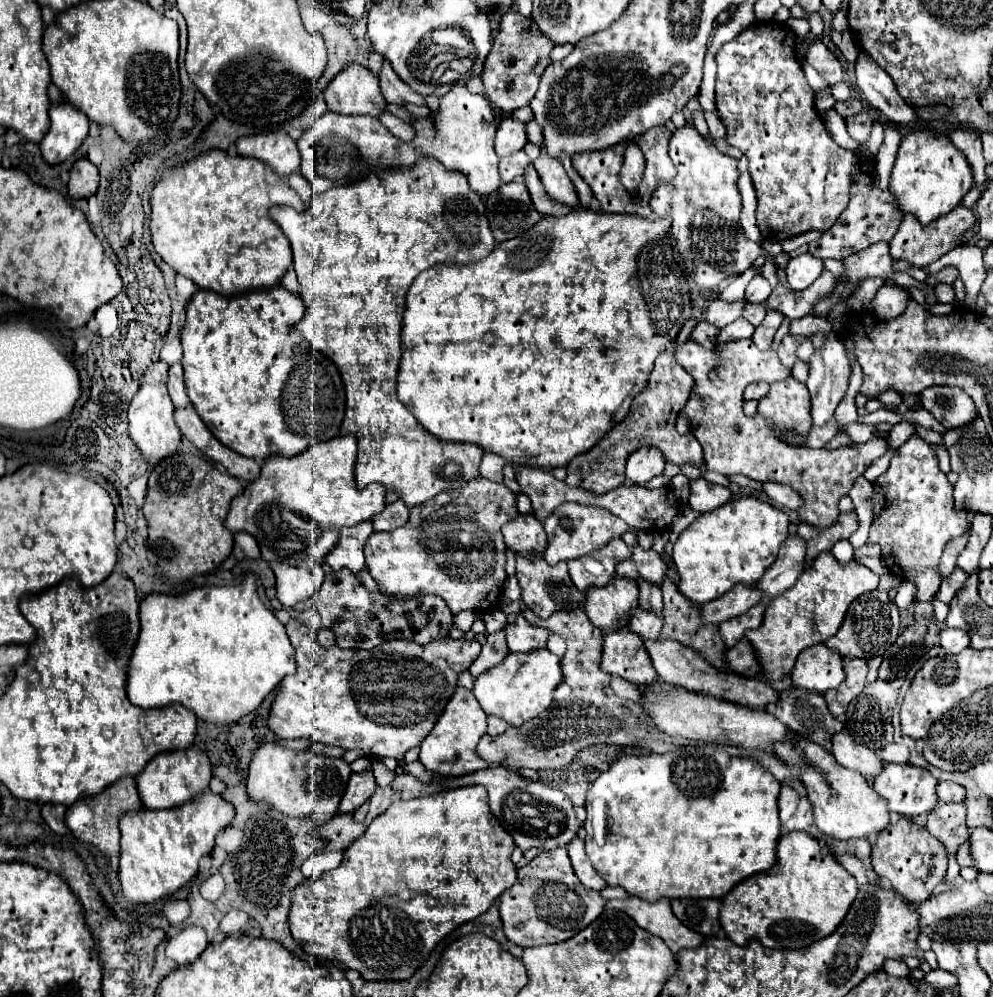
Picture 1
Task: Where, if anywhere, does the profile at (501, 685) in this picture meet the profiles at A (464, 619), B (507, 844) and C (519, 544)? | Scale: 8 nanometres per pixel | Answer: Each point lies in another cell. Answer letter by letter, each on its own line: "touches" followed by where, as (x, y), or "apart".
A: apart
B: apart
C: apart

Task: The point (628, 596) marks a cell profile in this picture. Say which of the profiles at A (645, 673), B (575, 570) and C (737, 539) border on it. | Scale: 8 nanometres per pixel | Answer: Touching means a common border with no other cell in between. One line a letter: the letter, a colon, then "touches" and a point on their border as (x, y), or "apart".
A: touches (613, 630)
B: touches (600, 586)
C: apart

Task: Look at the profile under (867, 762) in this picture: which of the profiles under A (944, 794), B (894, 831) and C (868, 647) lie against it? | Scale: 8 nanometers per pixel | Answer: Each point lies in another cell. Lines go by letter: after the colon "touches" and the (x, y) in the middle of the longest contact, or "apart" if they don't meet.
A: apart
B: apart
C: apart

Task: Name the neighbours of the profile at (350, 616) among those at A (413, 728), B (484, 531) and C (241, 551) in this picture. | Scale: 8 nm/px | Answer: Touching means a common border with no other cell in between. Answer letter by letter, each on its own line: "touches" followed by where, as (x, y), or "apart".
A: touches (391, 639)
B: touches (409, 596)
C: apart

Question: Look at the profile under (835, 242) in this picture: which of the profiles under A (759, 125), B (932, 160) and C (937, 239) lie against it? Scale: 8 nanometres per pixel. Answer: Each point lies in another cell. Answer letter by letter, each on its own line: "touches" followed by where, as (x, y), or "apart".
A: touches (849, 193)
B: touches (896, 201)
C: touches (897, 228)

